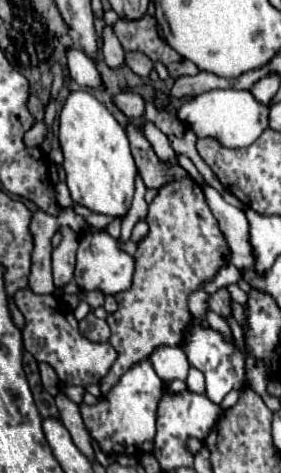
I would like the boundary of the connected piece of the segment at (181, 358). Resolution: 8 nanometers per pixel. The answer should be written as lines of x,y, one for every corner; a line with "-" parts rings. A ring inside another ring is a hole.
159,347
151,353
149,359
155,367
155,373
165,383
171,383
175,379
187,379
191,365
187,363
187,355
183,355
181,347

